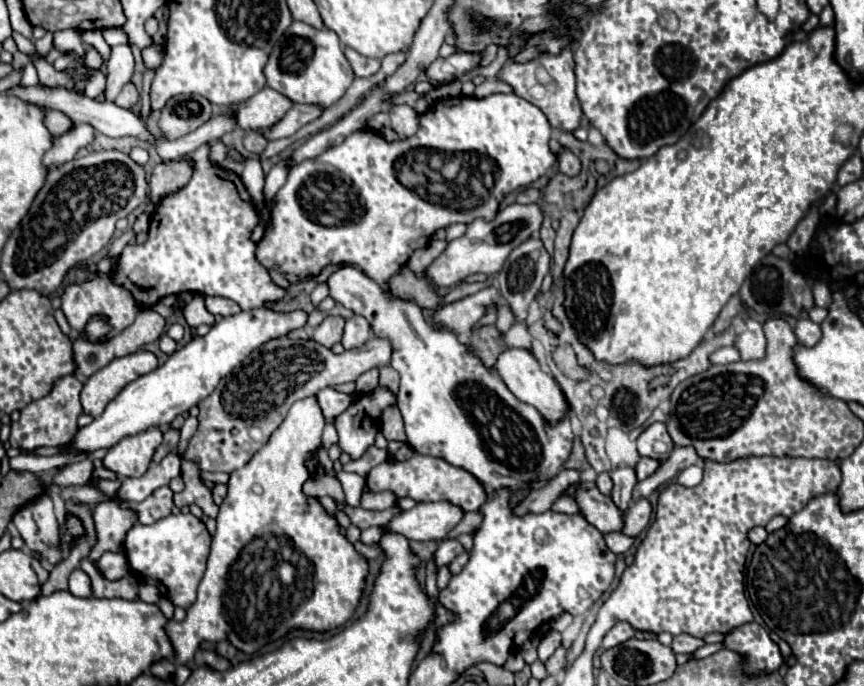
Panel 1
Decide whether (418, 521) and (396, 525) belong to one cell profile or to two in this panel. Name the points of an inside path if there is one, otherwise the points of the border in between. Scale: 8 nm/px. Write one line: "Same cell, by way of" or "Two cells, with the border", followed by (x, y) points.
Same cell, by way of (407, 522)

